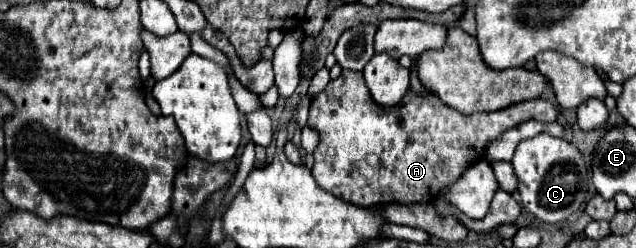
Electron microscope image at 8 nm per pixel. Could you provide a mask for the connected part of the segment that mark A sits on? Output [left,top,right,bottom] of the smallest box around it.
[307,69,559,207]

